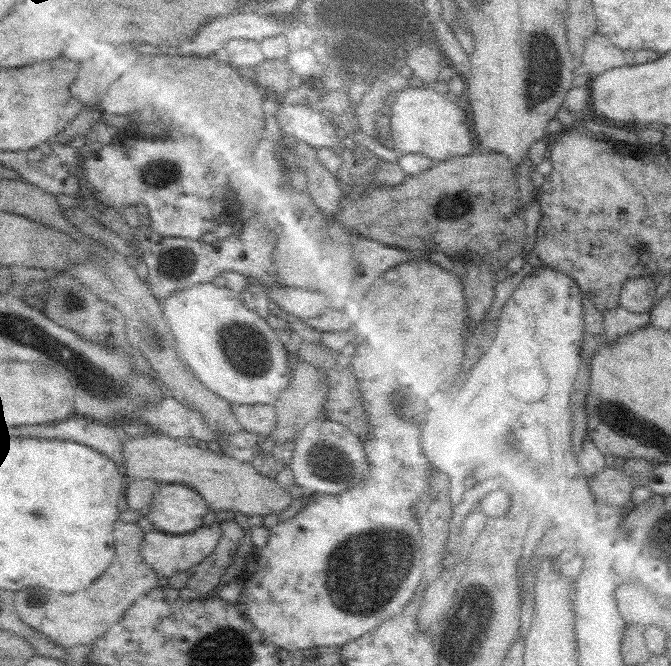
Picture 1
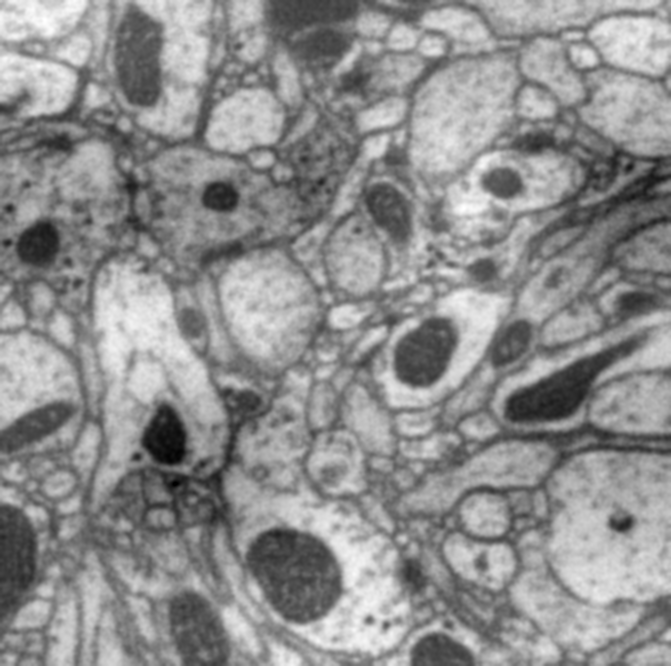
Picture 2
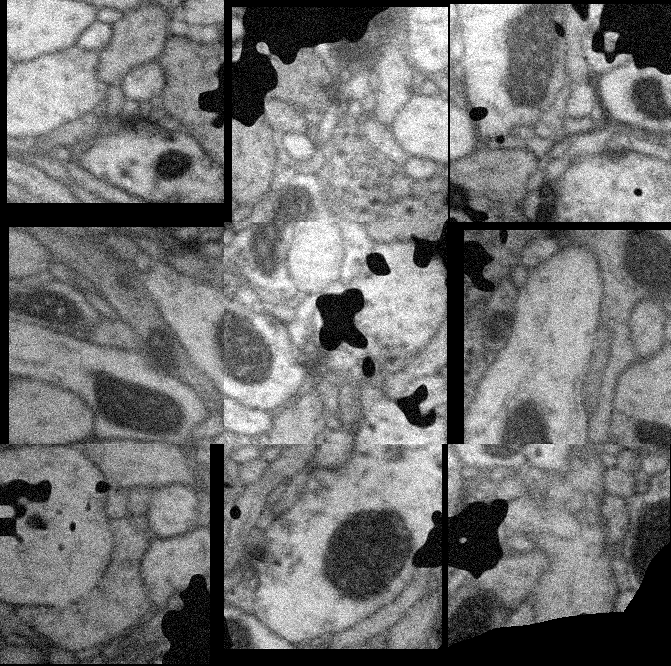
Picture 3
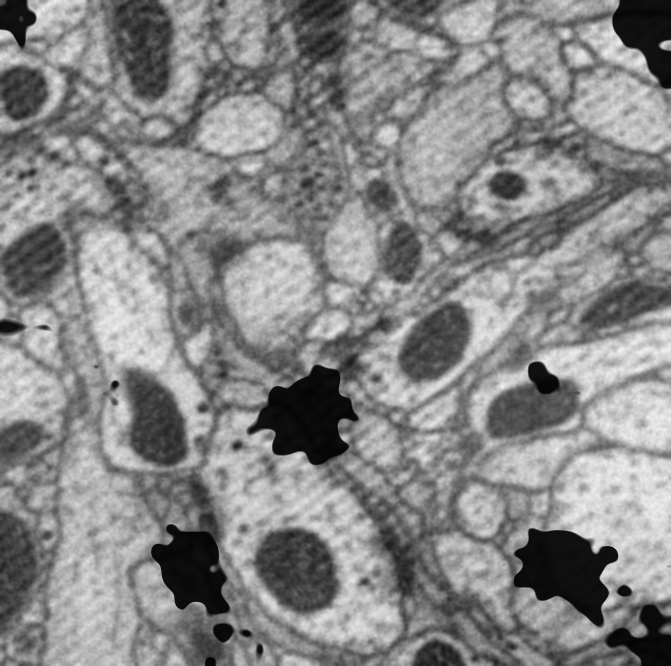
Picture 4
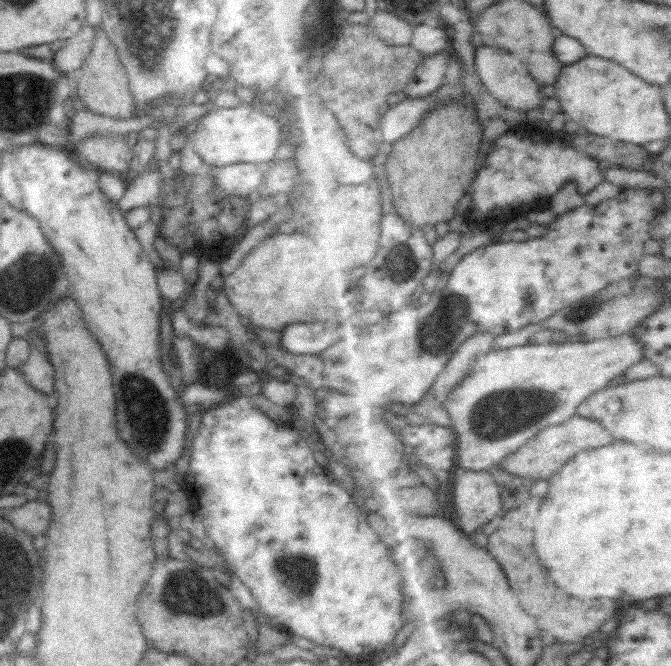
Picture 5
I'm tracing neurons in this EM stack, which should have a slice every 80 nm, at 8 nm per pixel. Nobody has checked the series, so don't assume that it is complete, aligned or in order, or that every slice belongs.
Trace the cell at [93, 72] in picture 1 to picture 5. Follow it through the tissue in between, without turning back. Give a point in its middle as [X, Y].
[522, 29]

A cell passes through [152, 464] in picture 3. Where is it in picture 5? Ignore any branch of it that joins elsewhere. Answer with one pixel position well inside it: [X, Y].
[548, 451]

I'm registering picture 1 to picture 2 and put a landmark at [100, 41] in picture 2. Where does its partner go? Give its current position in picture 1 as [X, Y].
[578, 48]

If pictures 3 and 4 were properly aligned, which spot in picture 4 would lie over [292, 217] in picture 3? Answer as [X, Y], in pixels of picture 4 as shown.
[386, 211]

